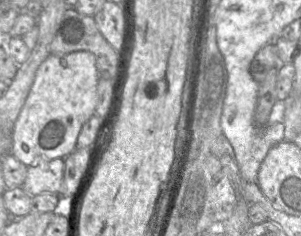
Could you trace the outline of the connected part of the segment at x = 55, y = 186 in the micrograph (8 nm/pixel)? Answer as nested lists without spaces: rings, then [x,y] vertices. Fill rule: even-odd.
[[[55,158],[30,165],[22,188],[34,196],[44,192],[60,193],[63,184],[64,158]]]

